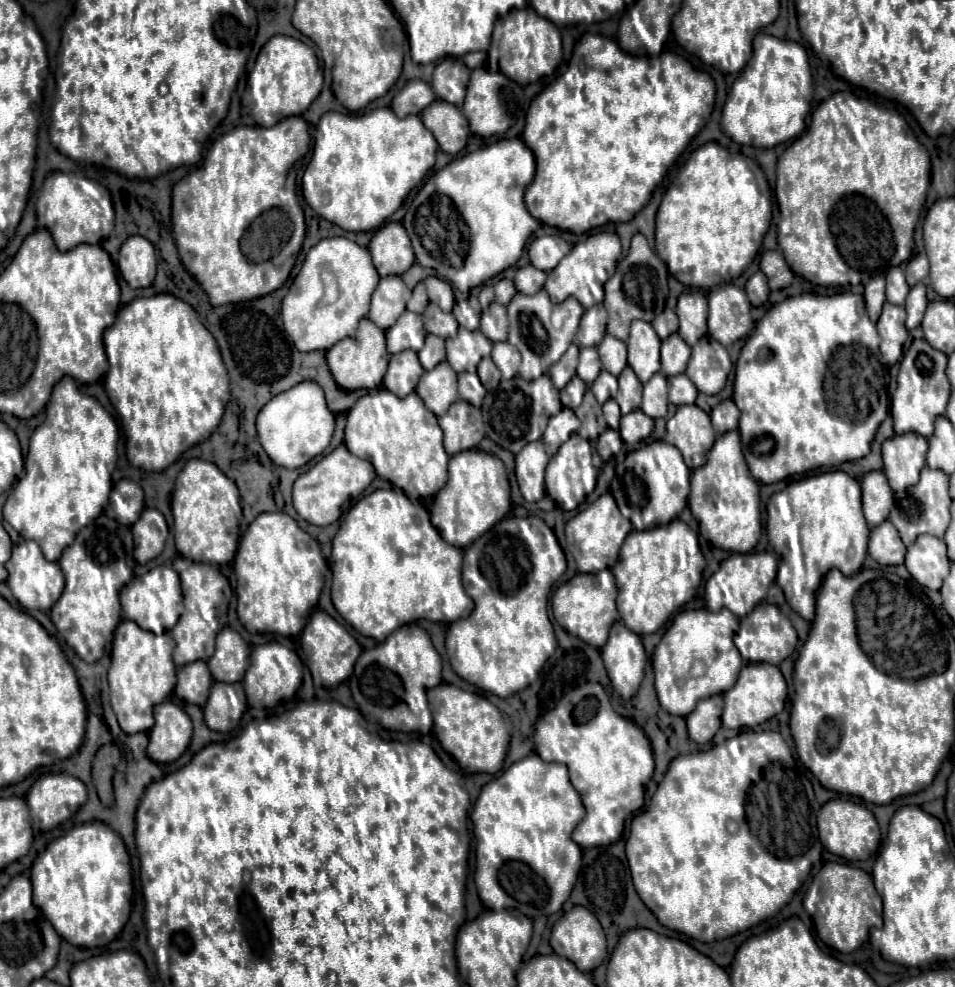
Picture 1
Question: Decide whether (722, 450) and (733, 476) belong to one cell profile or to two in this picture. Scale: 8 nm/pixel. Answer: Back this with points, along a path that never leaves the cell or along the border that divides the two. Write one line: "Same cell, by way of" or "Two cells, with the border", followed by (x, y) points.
Same cell, by way of (730, 463)

